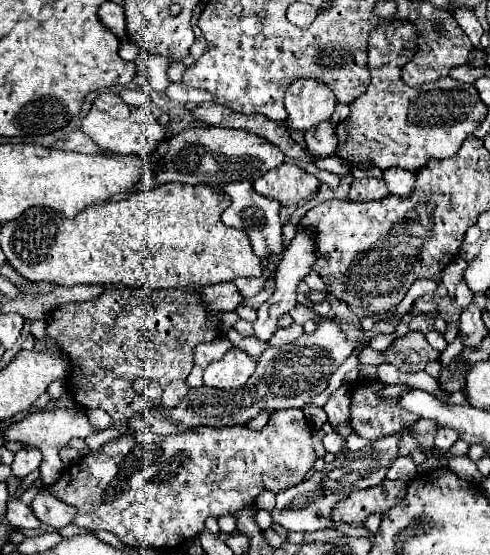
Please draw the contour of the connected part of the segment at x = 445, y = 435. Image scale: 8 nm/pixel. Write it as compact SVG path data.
M441 426L441 428L437 430L437 434L435 434L435 448L439 448L439 450L449 450L457 440L459 440L457 430L453 430L453 428L449 428L449 426Z

